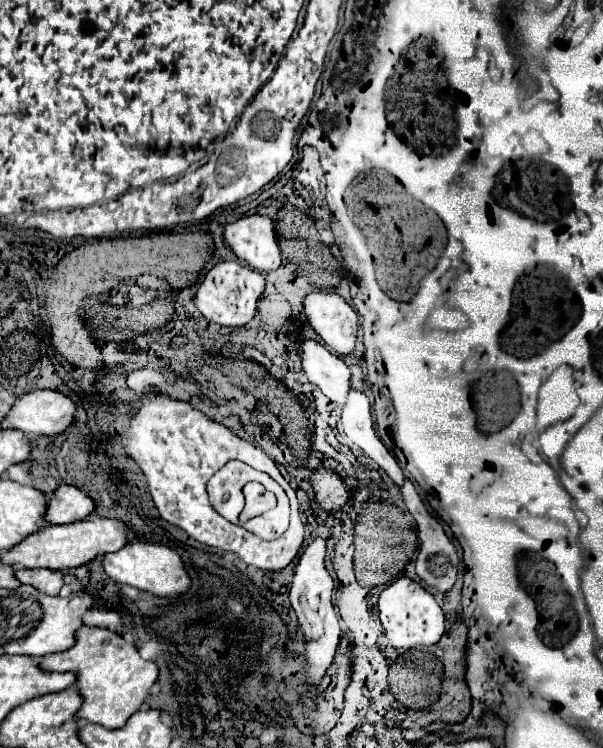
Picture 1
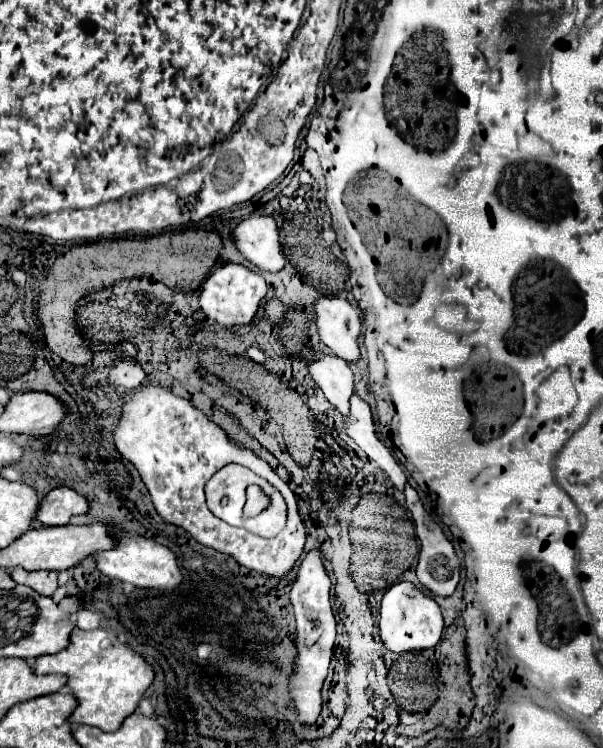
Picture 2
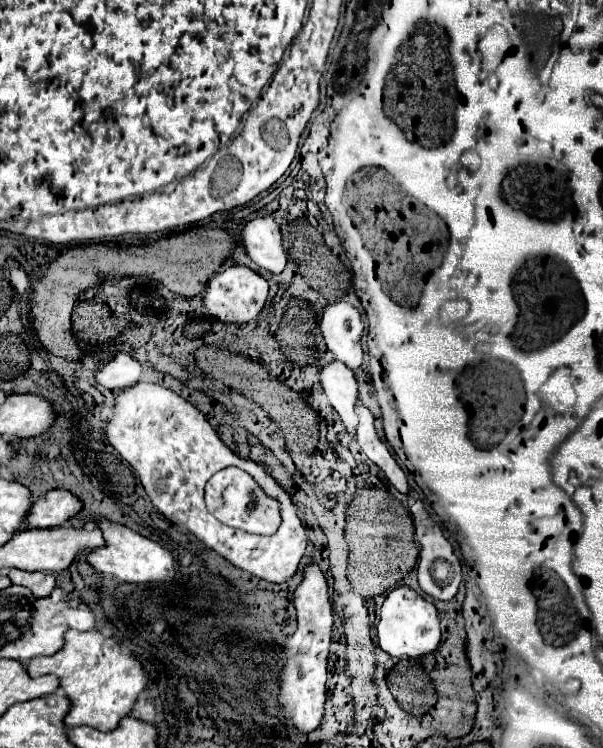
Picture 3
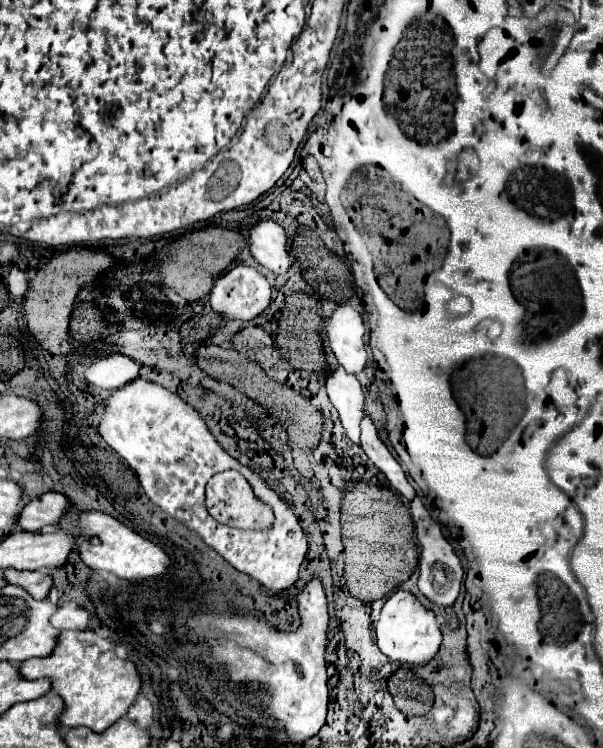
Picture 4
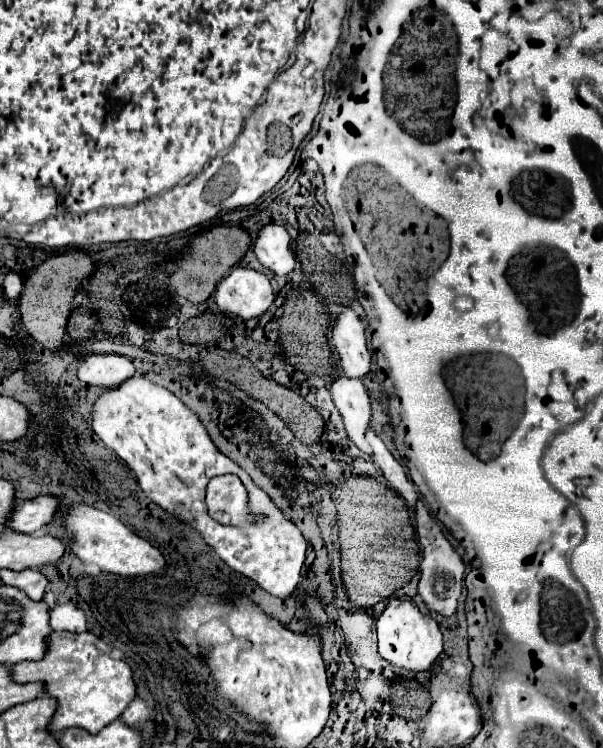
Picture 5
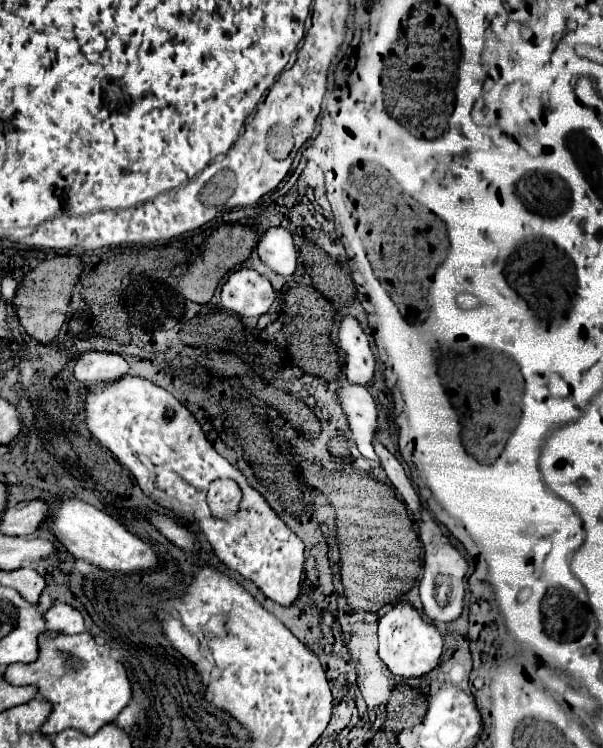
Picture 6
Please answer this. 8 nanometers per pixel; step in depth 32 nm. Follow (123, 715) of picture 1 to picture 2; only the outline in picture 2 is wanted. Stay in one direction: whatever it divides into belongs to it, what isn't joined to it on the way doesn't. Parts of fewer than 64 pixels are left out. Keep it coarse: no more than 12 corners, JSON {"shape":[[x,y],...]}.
{"shape":[[74,628],[32,662],[66,676],[70,724],[116,730],[152,668],[116,636]]}

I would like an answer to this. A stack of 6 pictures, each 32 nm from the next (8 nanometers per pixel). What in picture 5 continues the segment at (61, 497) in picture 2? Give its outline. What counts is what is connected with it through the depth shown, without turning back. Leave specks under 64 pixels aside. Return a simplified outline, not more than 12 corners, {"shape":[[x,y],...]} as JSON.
{"shape":[[54,496],[16,504],[10,532],[34,534],[52,520]]}

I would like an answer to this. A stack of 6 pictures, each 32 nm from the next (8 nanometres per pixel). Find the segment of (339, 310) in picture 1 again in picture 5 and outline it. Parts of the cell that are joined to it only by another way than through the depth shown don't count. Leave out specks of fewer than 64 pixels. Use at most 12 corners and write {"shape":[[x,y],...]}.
{"shape":[[350,308],[330,340],[346,376],[372,370],[364,326]]}

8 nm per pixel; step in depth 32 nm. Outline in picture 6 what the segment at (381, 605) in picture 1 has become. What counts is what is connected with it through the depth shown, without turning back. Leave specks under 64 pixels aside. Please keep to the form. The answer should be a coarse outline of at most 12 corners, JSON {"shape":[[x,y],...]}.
{"shape":[[406,602],[378,624],[380,658],[400,680],[438,666],[440,632]]}

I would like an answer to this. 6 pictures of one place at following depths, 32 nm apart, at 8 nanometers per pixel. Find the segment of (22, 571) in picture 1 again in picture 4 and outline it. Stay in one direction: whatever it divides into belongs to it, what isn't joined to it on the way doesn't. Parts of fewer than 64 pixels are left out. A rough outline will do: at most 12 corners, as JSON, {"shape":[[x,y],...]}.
{"shape":[[4,570],[8,584],[24,588],[34,600],[46,598],[48,574]]}

